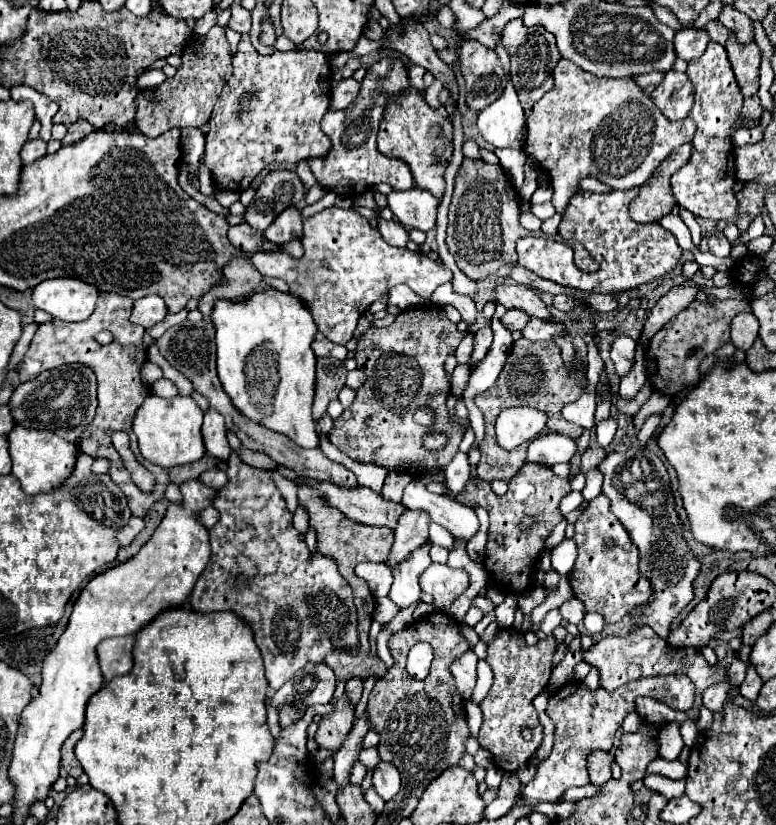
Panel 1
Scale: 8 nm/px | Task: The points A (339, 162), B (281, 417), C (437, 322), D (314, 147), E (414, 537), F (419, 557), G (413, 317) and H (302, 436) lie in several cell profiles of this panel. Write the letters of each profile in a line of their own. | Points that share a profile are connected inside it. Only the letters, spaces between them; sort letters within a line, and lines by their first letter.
A
B H
C G
D
E
F

